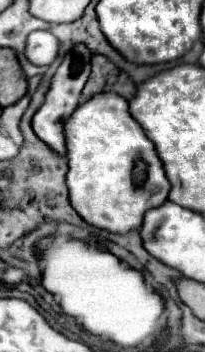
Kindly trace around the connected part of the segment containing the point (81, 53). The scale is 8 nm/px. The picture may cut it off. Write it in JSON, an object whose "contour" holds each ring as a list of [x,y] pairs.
{"contour":[[[75,46],[63,60],[63,64],[57,68],[53,82],[51,82],[51,90],[45,96],[43,106],[37,110],[37,114],[33,116],[33,130],[35,134],[47,144],[51,146],[51,150],[57,150],[59,156],[65,156],[65,138],[63,138],[63,122],[75,112],[75,108],[79,106],[79,98],[81,98],[81,90],[87,82],[91,70],[91,54],[85,46]]]}

